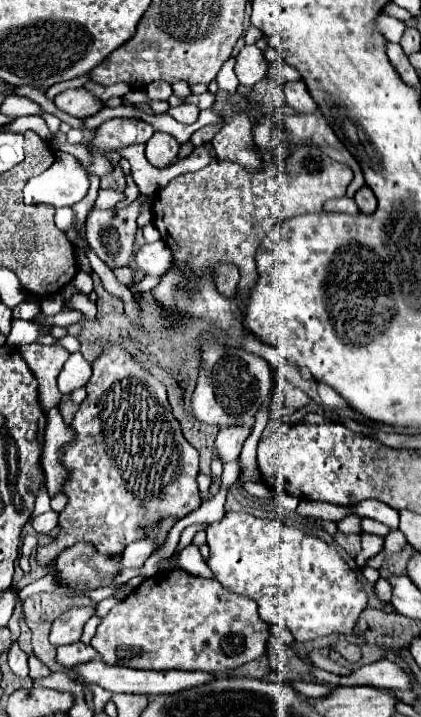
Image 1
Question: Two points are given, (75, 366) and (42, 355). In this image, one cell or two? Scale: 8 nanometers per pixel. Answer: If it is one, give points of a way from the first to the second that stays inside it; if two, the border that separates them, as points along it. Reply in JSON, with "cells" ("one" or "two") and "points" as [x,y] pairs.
{"cells":"two","points":[[64,395],[59,392],[57,378],[70,354]]}

